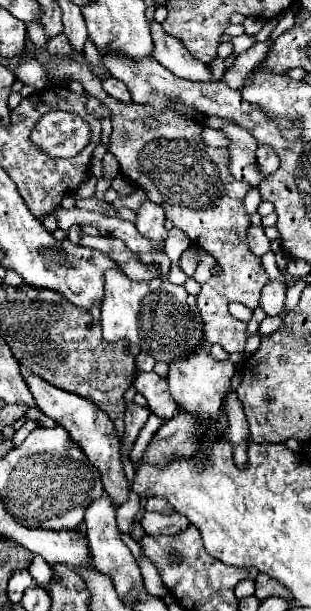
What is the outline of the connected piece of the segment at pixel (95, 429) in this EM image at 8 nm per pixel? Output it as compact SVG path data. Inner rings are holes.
M20 365L20 375L26 381L26 385L28 385L36 405L42 409L42 413L46 417L54 419L56 425L64 427L70 433L70 437L82 447L88 461L98 469L100 479L104 483L104 491L112 497L114 505L120 507L122 503L126 503L128 495L130 495L130 487L128 487L128 479L126 479L126 473L124 473L122 463L120 463L120 453L118 453L120 451L120 439L112 437L112 423L108 421L108 417L104 417L104 411L96 409L96 405L84 397L72 395L68 391L62 391L62 389L46 383L42 377L34 375L24 365Z

